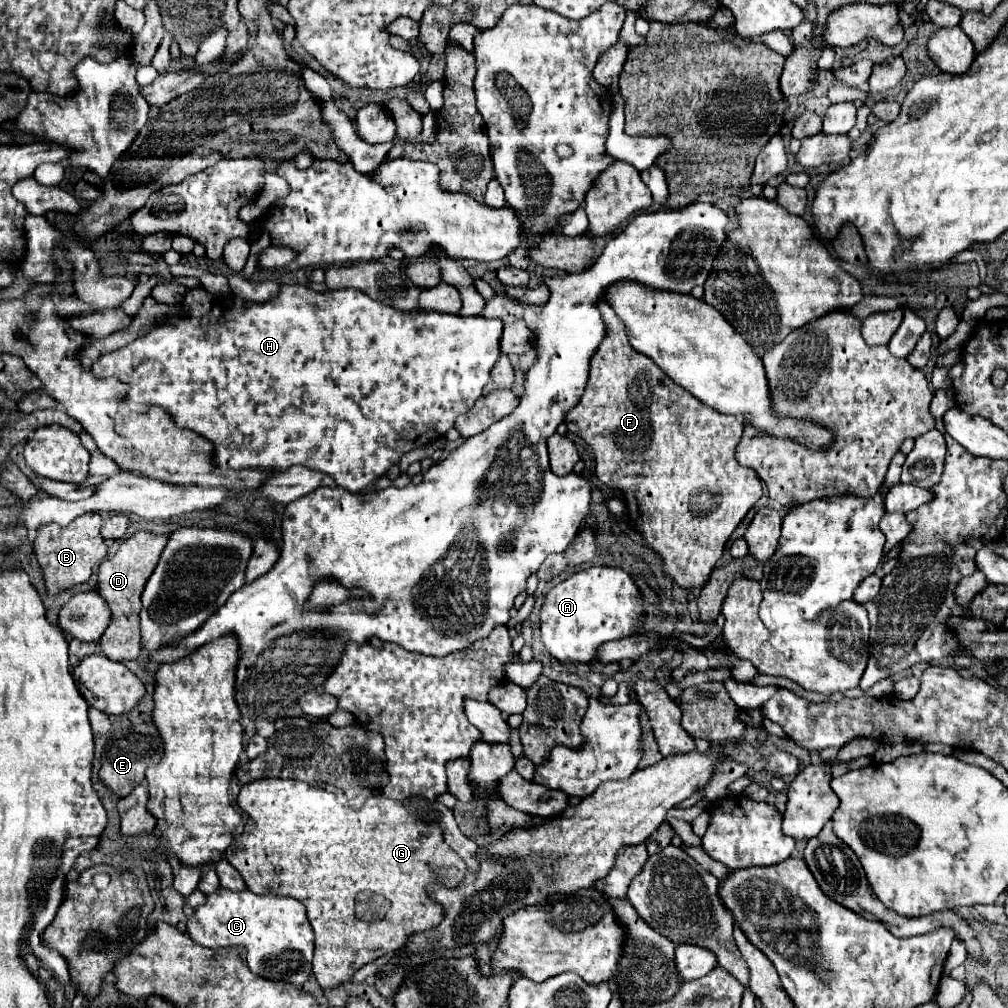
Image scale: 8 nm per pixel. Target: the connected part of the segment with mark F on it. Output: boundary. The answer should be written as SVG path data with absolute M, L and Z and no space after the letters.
M598 303L608 333L592 357L590 381L582 401L566 415L568 431L580 435L594 451L596 477L608 487L624 493L626 507L640 519L638 531L662 557L666 575L684 589L700 589L716 561L722 557L724 545L744 515L762 497L762 481L758 475L736 461L736 445L742 439L742 421L730 415L720 415L712 407L694 399L678 387L652 359L634 351L626 339L622 319L614 315L610 303Z

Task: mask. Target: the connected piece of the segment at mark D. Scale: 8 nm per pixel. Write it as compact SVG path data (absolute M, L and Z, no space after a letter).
M146 531L134 533L130 539L126 539L116 555L112 559L106 559L98 569L98 593L106 601L106 605L112 609L112 619L108 629L104 631L98 649L102 655L114 661L134 661L140 653L142 641L140 641L140 611L142 611L142 587L146 585L146 579L150 579L154 567L158 565L160 553L164 551L168 537L166 535L154 535Z

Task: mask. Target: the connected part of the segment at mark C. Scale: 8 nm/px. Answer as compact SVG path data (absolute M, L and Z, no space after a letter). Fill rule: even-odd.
M220 887L196 909L186 929L196 943L210 949L244 947L250 971L258 971L260 977L270 975L272 981L292 979L294 987L302 987L312 975L314 933L306 909L292 897L256 895L252 891L232 893ZM266 935L272 935L272 939Z

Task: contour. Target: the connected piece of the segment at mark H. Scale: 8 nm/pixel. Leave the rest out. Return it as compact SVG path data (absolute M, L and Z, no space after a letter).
M282 285L282 291L276 299L266 303L252 303L240 297L228 295L216 299L210 313L204 317L180 317L174 325L160 325L148 331L144 337L136 339L134 343L102 355L94 365L92 371L98 377L118 377L122 383L130 385L126 403L132 411L144 411L146 405L162 405L166 407L178 427L186 427L198 431L206 439L210 439L216 447L214 461L220 467L230 469L246 469L246 467L276 467L288 469L292 465L304 465L308 469L316 469L328 473L336 485L348 491L362 491L372 485L380 475L388 471L390 465L398 463L404 453L414 447L426 445L432 439L446 435L448 429L454 427L458 415L466 413L474 401L482 395L486 381L490 379L490 371L494 361L500 359L500 337L502 337L504 323L500 319L486 319L482 315L476 317L462 317L462 315L446 315L436 311L414 311L404 313L394 307L382 305L370 299L366 293L358 289L338 289L338 291L314 291L302 285Z

